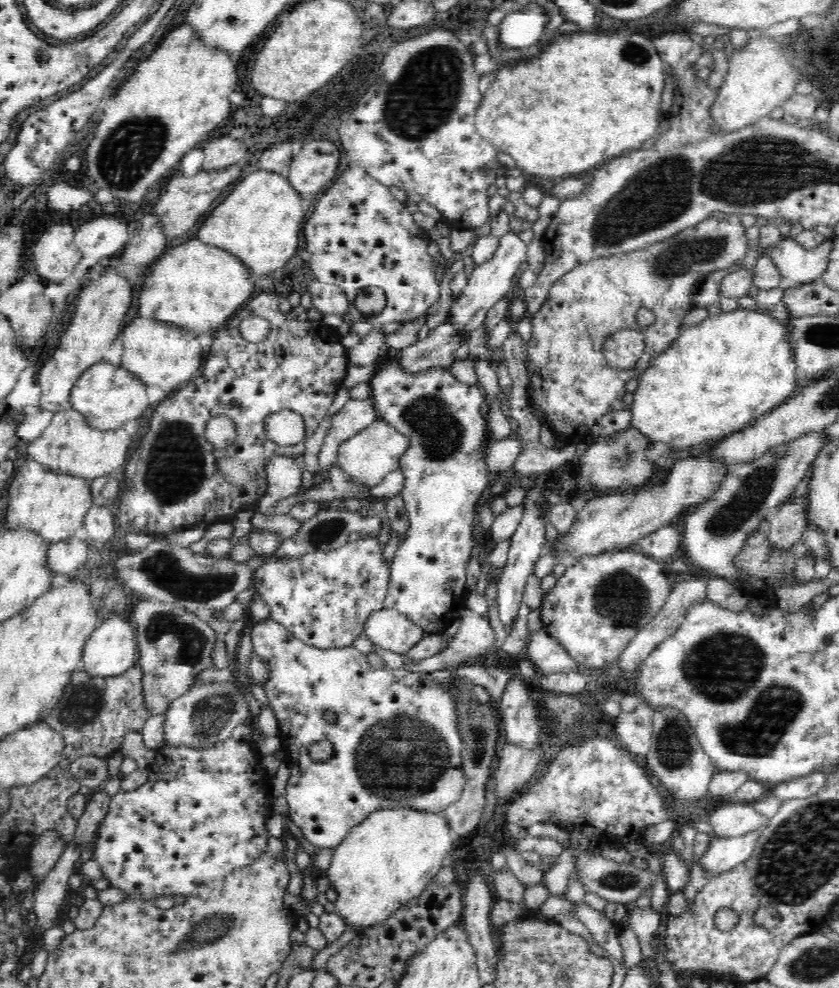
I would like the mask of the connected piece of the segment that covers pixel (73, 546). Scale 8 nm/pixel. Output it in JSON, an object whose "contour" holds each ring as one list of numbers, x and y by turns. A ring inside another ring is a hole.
{"contour":[[72,535,68,540,62,540,56,544,51,544,45,550,45,567,51,570,51,576,58,574,68,575,76,571,79,566,87,559,88,555,88,542,80,535]]}

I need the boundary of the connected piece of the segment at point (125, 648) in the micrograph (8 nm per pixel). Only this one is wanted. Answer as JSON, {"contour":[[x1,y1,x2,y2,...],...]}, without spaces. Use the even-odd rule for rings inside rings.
{"contour":[[114,614,100,622,86,640,79,668,92,678,118,676,135,666,136,658,135,628,129,622,127,614]]}

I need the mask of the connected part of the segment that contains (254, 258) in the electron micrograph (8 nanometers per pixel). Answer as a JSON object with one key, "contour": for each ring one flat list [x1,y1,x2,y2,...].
{"contour":[[248,170,240,178,236,186,228,192,228,196,204,218,202,226,196,232,195,240,207,246,215,246,227,254,238,259,239,264,246,266,249,278,261,277,278,268,282,268,294,257,295,248,299,243,299,228,303,220,308,216,302,202,306,198,300,198,284,176,263,170]]}

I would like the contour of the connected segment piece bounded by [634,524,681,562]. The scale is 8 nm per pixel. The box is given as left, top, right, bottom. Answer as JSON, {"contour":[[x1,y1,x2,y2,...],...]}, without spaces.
{"contour":[[670,524,647,534,636,543,634,548,660,562,660,558,666,558,666,556,672,556,674,552,678,552,680,536,681,531,678,534,678,530,672,528,672,524]]}

